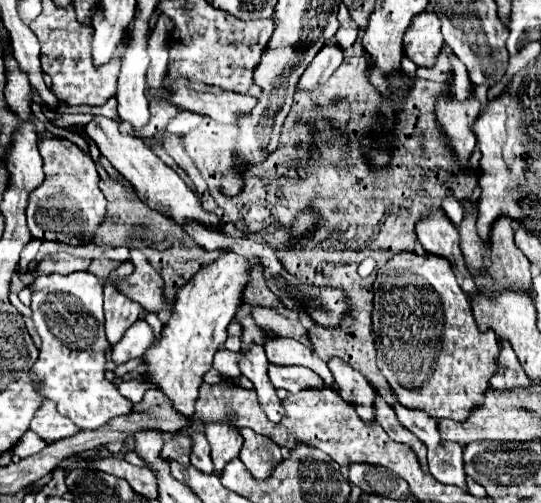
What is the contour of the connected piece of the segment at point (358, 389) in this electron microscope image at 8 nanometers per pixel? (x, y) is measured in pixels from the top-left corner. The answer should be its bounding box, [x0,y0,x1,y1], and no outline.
[328,358,374,420]

